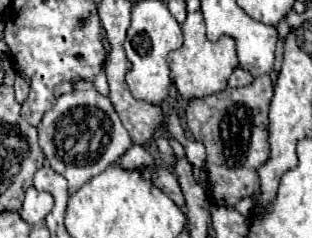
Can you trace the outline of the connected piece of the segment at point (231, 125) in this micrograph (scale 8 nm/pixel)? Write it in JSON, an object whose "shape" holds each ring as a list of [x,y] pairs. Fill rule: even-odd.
{"shape":[[[268,74],[254,78],[252,84],[244,88],[226,88],[218,94],[210,94],[204,98],[192,98],[186,108],[186,122],[190,132],[198,142],[206,146],[206,172],[210,182],[210,200],[218,206],[234,206],[242,198],[254,196],[258,190],[258,178],[256,170],[268,160],[270,148],[268,148],[268,106],[272,98],[272,80]]]}

